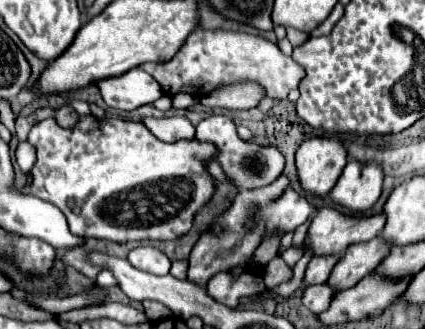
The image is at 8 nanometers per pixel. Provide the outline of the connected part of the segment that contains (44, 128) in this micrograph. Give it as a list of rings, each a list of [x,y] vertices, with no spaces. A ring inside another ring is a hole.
[[[93,116],[81,118],[71,130],[61,128],[55,120],[43,120],[33,126],[27,142],[37,150],[37,162],[31,170],[33,186],[25,188],[41,200],[55,204],[69,222],[69,230],[83,238],[105,238],[115,242],[127,240],[175,240],[191,230],[195,214],[215,194],[213,176],[205,164],[217,158],[215,144],[199,140],[161,142],[151,134],[143,122],[129,122],[121,118],[97,120]]]

